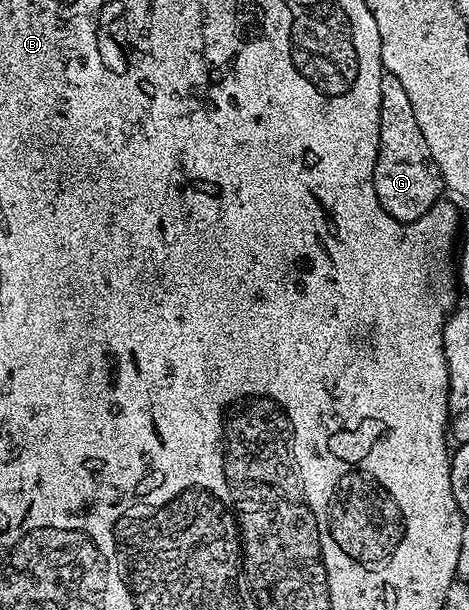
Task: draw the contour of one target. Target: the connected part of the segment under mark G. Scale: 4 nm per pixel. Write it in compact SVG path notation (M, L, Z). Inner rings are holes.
M387 73L380 78L380 144L372 180L382 209L386 209L397 224L423 220L427 216L424 214L435 205L440 191L445 190L442 173L434 157L430 157L422 129L418 129L418 117L414 117L410 97L406 97L402 81Z

